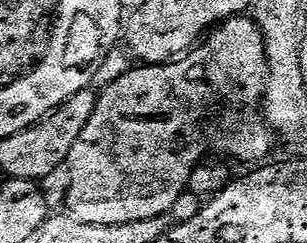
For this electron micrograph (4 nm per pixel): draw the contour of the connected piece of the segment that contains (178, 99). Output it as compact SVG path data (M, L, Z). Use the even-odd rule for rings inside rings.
M236 17L214 28L190 54L178 61L162 65L135 65L132 71L117 76L104 91L102 89L92 119L72 147L69 160L70 214L82 223L93 225L129 224L168 214L181 193L186 192L192 173L200 162L195 147L197 125L209 121L223 127L223 132L215 141L219 152L235 159L248 159L251 165L266 160L277 139L254 107L258 103L260 106L264 100L268 74L263 30L254 18Z

